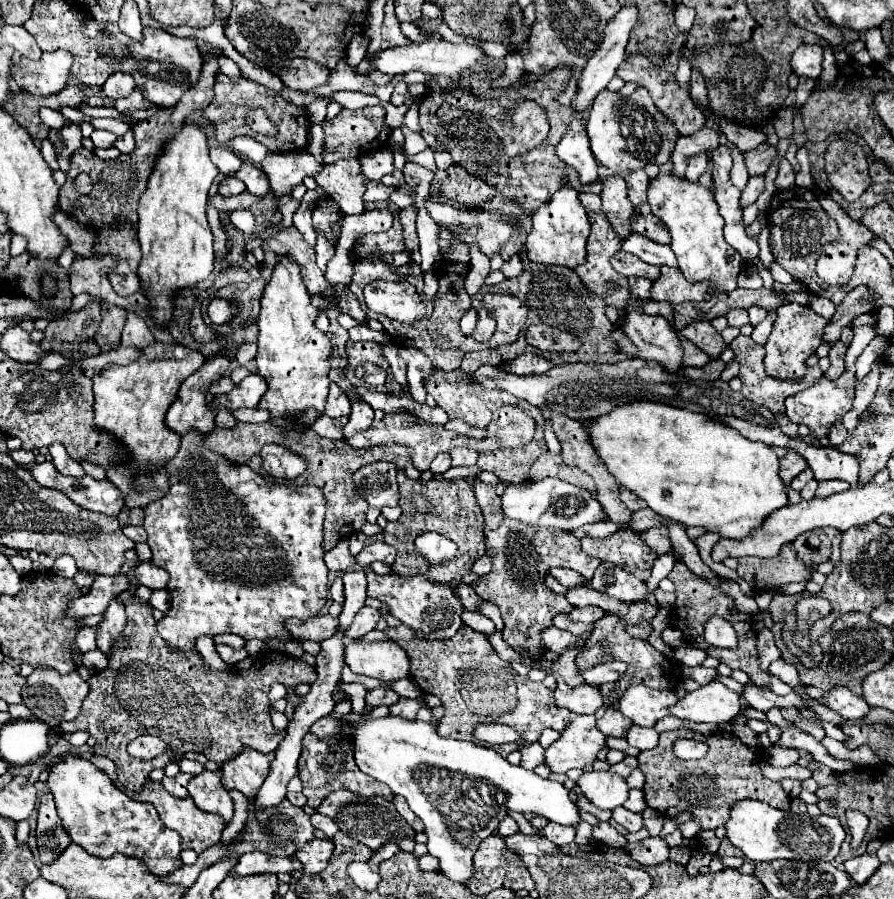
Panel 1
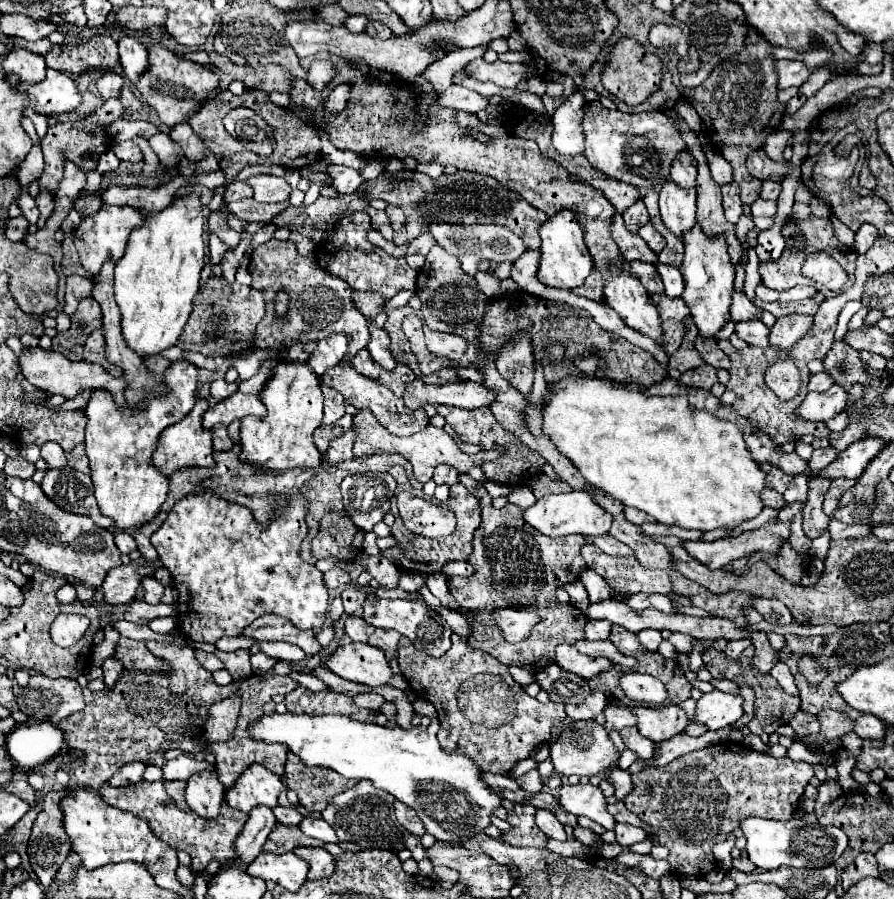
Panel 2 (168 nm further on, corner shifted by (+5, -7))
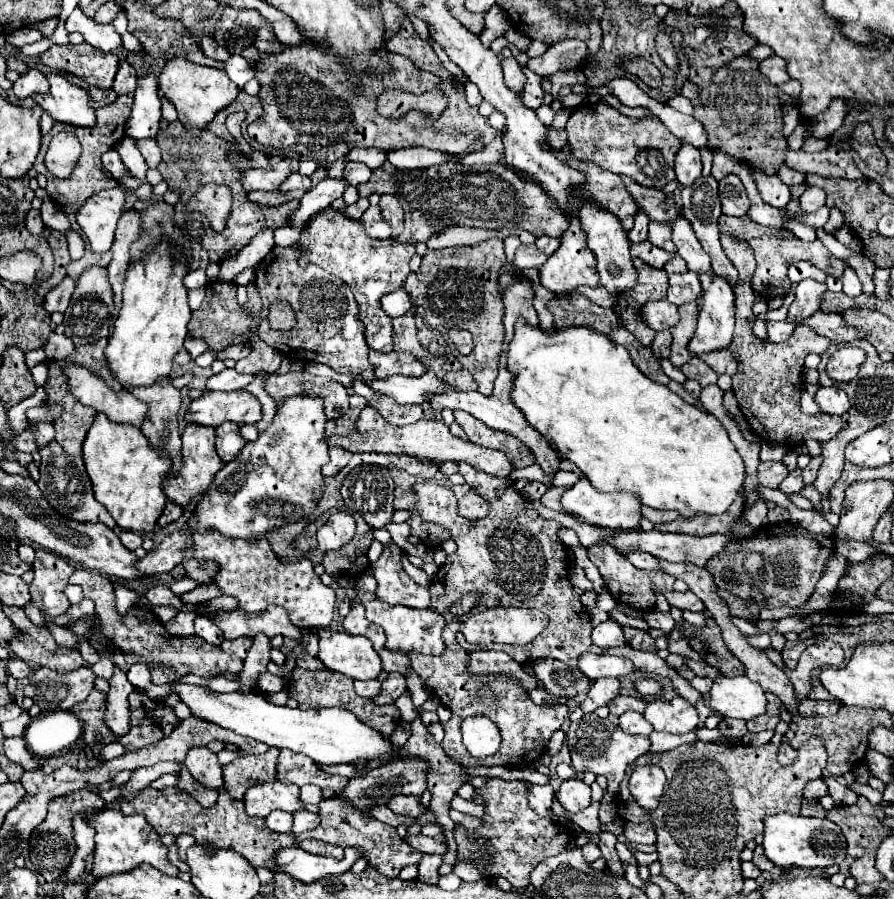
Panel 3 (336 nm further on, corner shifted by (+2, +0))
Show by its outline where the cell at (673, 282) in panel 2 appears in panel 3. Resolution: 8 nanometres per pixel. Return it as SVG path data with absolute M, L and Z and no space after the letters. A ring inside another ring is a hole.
M685 272L685 274L671 274L669 276L669 294L667 300L675 306L687 304L697 300L701 294L701 284L699 276L695 272Z

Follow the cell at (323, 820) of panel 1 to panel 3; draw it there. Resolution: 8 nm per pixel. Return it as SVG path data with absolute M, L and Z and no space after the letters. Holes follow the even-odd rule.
M307 810L293 812L293 828L291 828L293 836L299 836L307 830L317 828L317 826L319 826L319 814L313 814L313 812L307 812Z

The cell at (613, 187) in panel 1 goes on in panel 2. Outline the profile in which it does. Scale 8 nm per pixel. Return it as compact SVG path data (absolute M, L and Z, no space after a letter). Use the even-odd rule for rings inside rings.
M616 213L612 217L610 231L612 231L612 237L618 243L626 261L632 261L632 259L640 259L640 261L648 261L648 263L658 261L658 255L646 245L646 241L638 233L632 233L632 231L626 229L624 219L622 219L620 213Z

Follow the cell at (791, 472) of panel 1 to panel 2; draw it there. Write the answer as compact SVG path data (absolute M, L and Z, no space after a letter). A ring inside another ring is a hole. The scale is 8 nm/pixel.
M772 463L762 465L762 469L766 471L766 487L770 487L770 489L774 489L778 493L784 493L786 487L788 487L788 483L792 481L792 477L786 475L786 473L782 473L782 469L776 467L776 465L772 465Z

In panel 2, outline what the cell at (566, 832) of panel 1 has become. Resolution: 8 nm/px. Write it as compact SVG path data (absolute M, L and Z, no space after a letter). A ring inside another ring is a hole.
M538 809L536 811L536 825L552 839L558 839L558 841L566 841L566 831L564 831L564 825L546 809Z

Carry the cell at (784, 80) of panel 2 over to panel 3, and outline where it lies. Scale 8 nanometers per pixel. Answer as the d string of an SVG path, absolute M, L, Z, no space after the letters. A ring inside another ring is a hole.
M769 56L767 60L763 60L759 64L759 70L763 76L767 76L767 80L771 80L771 84L781 84L789 80L789 74L785 70L785 60L781 60L779 56Z

